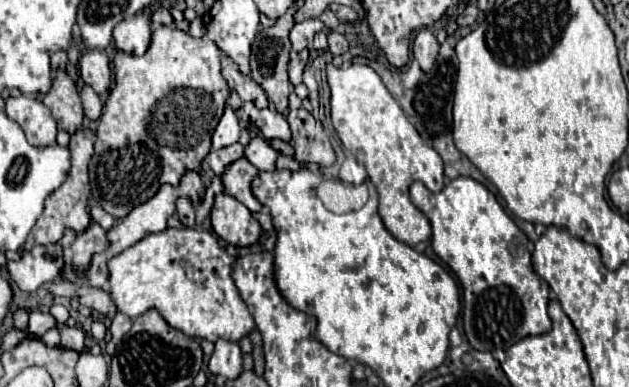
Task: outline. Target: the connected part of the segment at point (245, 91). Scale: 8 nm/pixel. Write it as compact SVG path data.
M225 59L223 61L223 77L225 81L229 83L231 89L237 91L237 95L243 99L243 101L253 101L259 109L267 107L267 97L265 97L265 91L261 85L257 85L249 75L243 75L239 71L239 67L231 61L231 59Z

